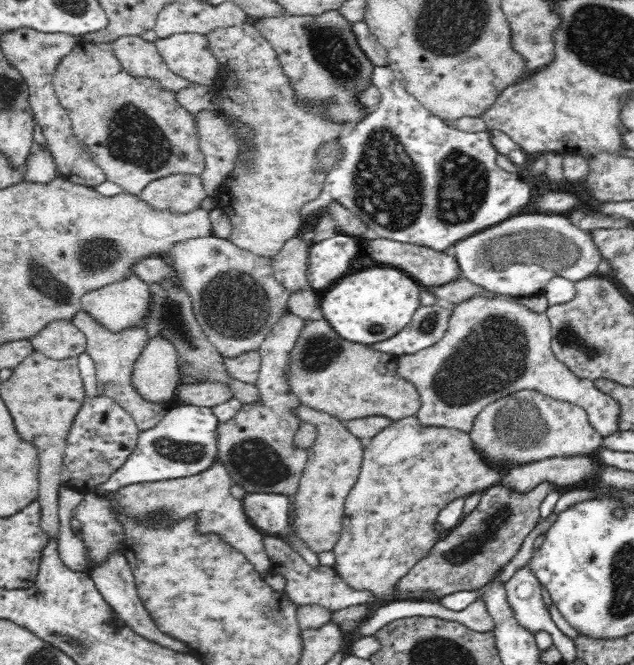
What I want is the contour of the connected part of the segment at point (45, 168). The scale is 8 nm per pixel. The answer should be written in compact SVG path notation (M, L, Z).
M34 146L32 154L28 156L26 168L24 168L24 182L36 182L36 184L48 184L54 178L58 178L58 164L52 156L48 146Z

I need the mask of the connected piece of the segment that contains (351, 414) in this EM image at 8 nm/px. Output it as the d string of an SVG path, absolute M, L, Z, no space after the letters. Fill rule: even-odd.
M320 320L300 332L290 352L288 382L304 406L328 412L342 422L356 418L390 418L398 422L416 416L420 396L410 382L396 376L396 358L370 346L346 342L326 320Z

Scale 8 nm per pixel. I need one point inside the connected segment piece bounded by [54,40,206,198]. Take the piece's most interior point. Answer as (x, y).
(136, 131)

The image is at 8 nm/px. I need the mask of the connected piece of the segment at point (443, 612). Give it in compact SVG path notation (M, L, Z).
M422 598L422 600L392 600L392 602L388 602L386 606L382 606L380 610L376 610L374 616L372 616L370 620L366 620L366 622L360 626L360 630L358 630L356 634L346 636L346 638L344 638L344 646L350 646L356 638L362 638L362 636L374 636L378 630L382 630L386 624L390 624L390 622L394 622L394 620L400 620L400 618L414 618L414 616L442 618L442 620L448 620L448 622L458 622L458 624L464 624L464 626L468 626L470 630L480 632L480 634L484 634L484 632L494 632L494 628L496 628L496 624L494 624L494 620L492 620L492 616L490 616L490 612L486 610L486 606L484 606L482 600L470 604L468 608L460 610L460 612L448 610L448 608L442 606L438 600L426 600L426 598Z

